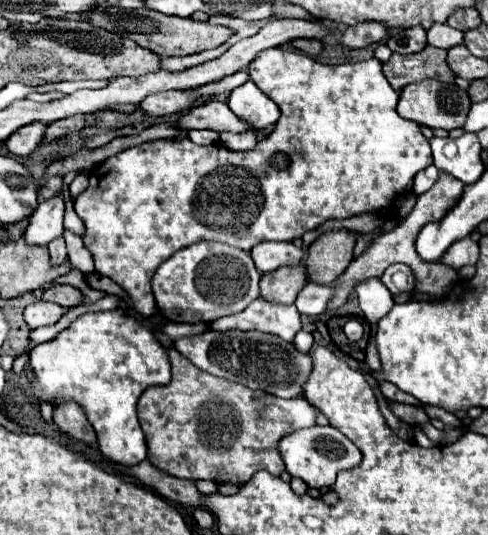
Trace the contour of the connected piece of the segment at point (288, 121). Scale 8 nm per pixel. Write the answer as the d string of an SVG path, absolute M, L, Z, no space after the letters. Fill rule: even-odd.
M280 47L274 49L266 49L264 53L260 53L250 65L248 65L248 75L250 79L280 107L282 117L280 121L274 125L274 131L262 139L254 149L244 151L244 153L236 153L236 151L228 151L222 145L208 145L208 147L200 147L194 145L188 137L184 139L158 139L158 141L148 141L136 147L130 147L126 151L120 151L112 157L108 157L106 161L102 161L92 173L90 173L90 185L84 193L80 193L74 201L74 209L80 215L80 219L86 225L86 235L84 235L84 245L88 247L88 251L94 257L96 263L96 271L110 277L112 281L116 281L130 297L132 297L132 305L138 313L156 313L156 301L150 289L150 281L154 271L160 267L160 263L164 263L168 257L174 255L174 251L180 251L188 245L194 245L198 241L218 241L218 243L228 243L232 247L250 251L254 245L262 243L262 241L292 241L302 237L306 231L312 231L316 227L320 227L322 223L330 221L330 219L348 219L360 213L368 213L368 211L376 211L376 209L384 209L390 205L390 201L404 191L412 191L412 183L414 183L414 175L422 169L426 169L428 165L432 165L432 151L430 151L430 143L428 139L422 135L420 125L412 123L408 119L402 119L400 115L394 117L394 107L398 105L398 91L394 91L390 87L390 83L386 81L386 77L382 75L382 63L378 59L368 59L368 61L360 61L360 63L344 63L344 65L323 65L314 61L312 57L304 55L304 53L296 53L296 51L286 51ZM292 138L297 138L301 145L301 152L296 153L295 146L292 144ZM238 169L244 169L250 177L242 179L238 177Z

